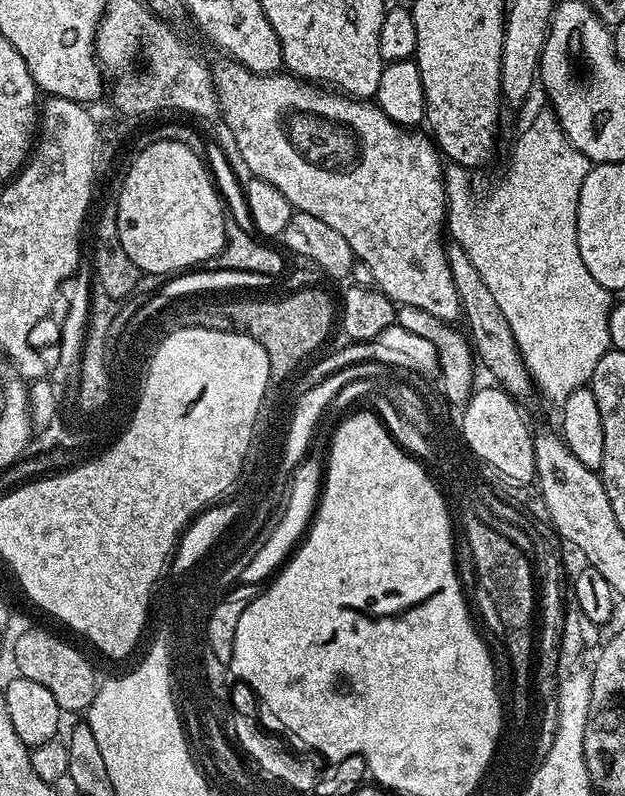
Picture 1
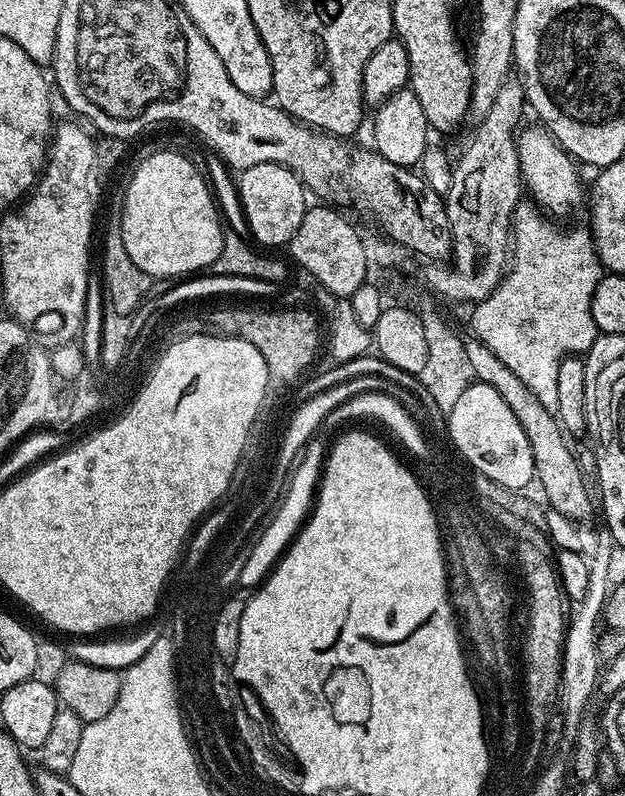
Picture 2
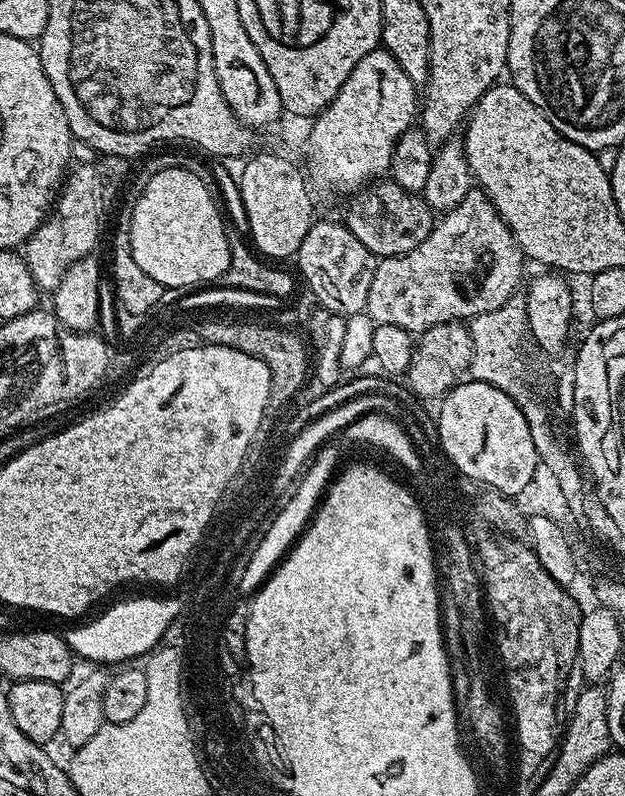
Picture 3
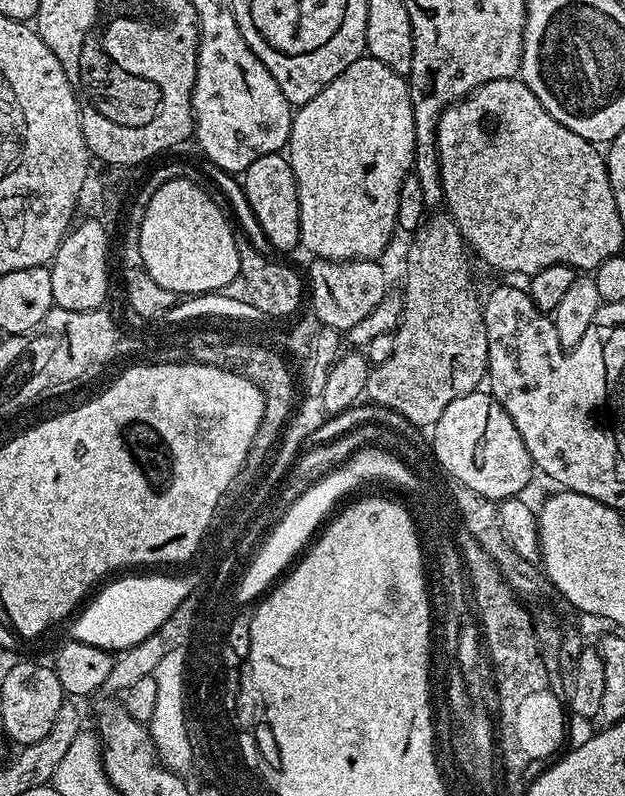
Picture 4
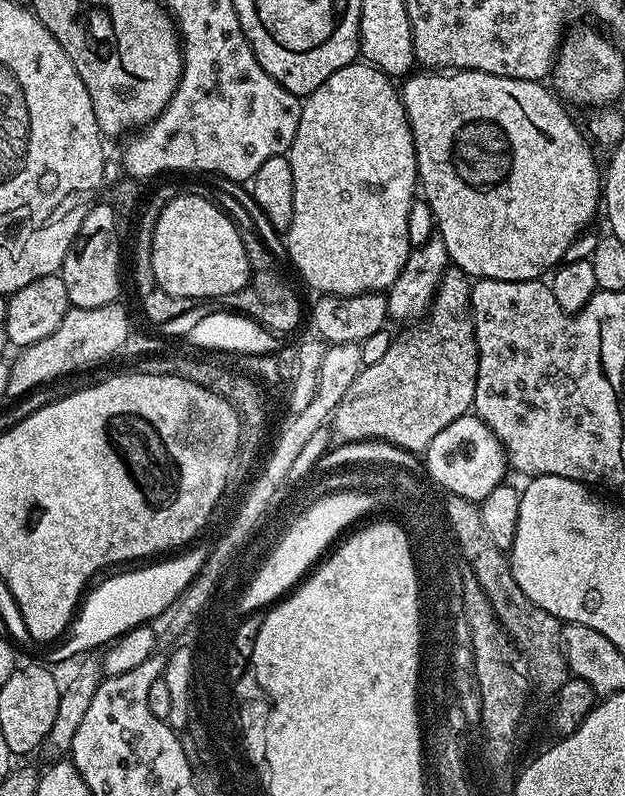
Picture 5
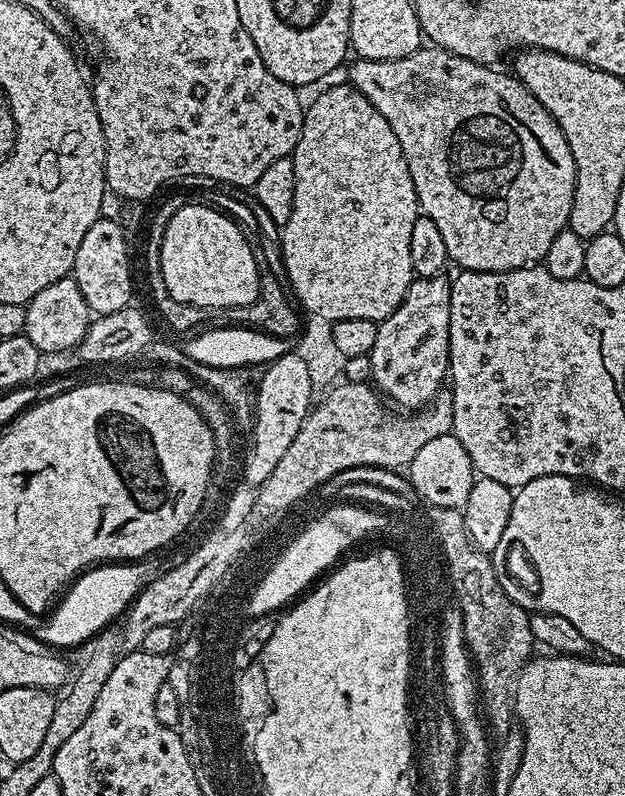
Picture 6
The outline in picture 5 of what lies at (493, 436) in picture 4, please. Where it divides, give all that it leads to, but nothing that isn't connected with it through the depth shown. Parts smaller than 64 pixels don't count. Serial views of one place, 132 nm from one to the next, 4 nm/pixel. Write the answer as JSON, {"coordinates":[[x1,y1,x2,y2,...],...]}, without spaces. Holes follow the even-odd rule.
{"coordinates":[[475,414,452,420,446,430,441,430,434,437,434,442,428,444,428,451,422,456,422,464,426,472,428,468,429,478,438,487,445,488,445,493,473,502,484,500,490,490,505,483,504,471,510,468,498,438]]}

